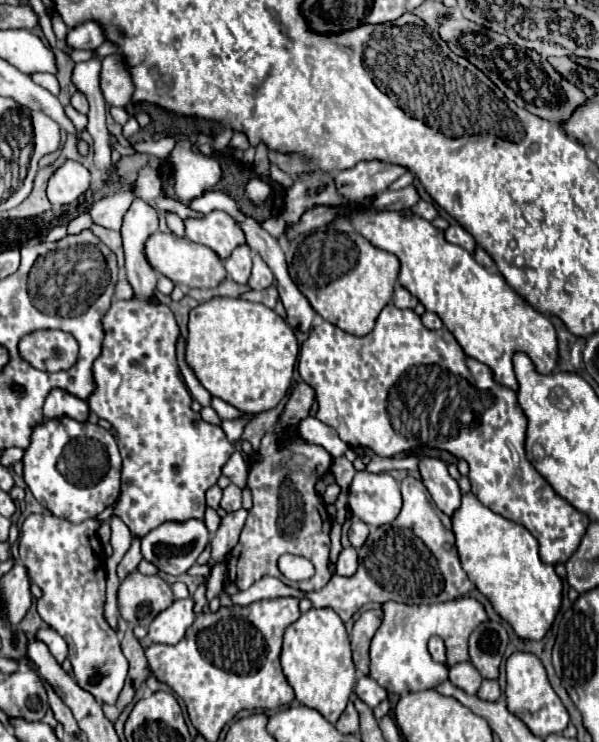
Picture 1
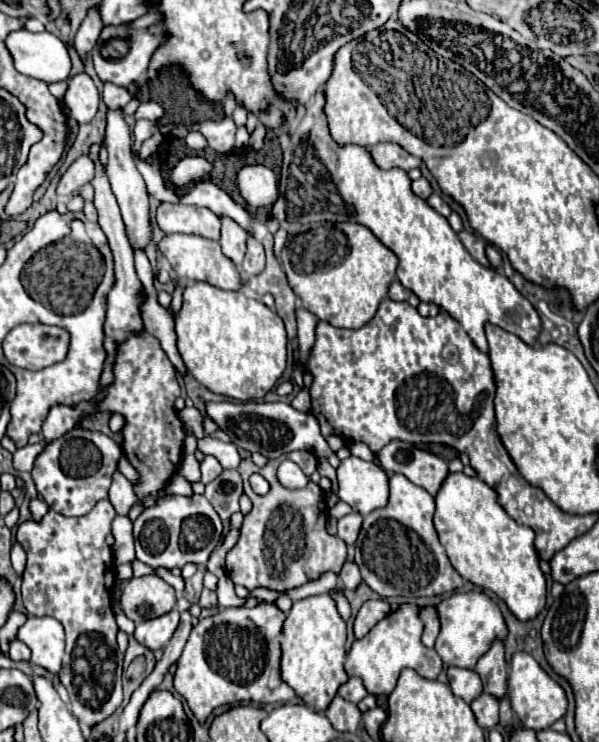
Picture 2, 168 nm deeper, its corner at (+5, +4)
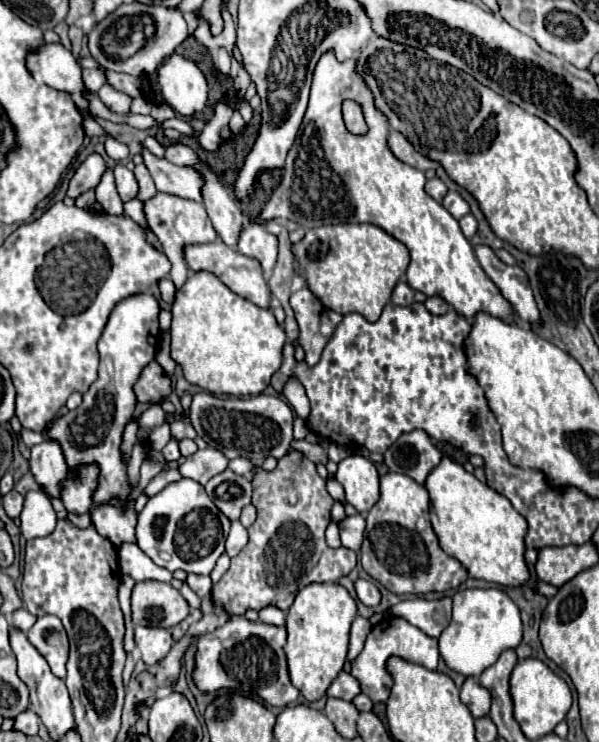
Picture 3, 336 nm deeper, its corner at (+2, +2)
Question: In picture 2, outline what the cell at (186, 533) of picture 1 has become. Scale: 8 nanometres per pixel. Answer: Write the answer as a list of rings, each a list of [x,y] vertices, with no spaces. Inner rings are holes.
[[[164,495],[160,505],[144,509],[134,521],[134,539],[136,539],[136,559],[150,567],[184,567],[186,563],[204,565],[222,531],[222,521],[214,507],[202,495],[180,497]]]

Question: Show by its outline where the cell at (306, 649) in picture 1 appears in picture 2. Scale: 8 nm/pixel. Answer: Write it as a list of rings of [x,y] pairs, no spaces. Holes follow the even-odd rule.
[[[328,593],[306,597],[292,605],[282,627],[282,679],[314,711],[326,711],[340,685],[348,681],[348,675],[344,671],[344,645],[346,623],[338,615],[336,603]]]

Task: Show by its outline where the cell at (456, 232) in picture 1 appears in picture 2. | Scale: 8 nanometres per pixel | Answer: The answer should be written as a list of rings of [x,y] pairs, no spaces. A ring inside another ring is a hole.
[[[460,231],[460,233],[458,233],[458,237],[460,237],[462,245],[468,249],[468,253],[470,253],[470,255],[480,263],[480,265],[484,265],[484,267],[488,267],[488,265],[490,265],[490,263],[488,263],[488,259],[486,259],[486,255],[484,255],[486,241],[484,241],[480,235],[470,233],[470,231]]]

